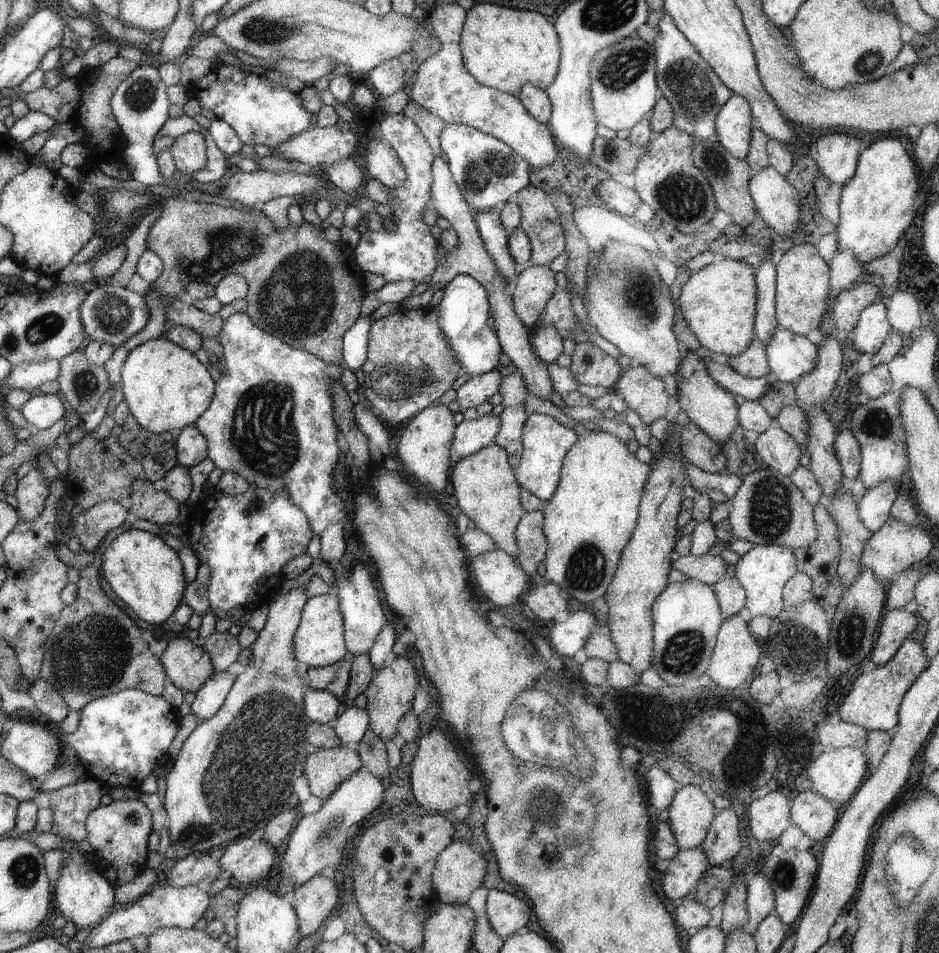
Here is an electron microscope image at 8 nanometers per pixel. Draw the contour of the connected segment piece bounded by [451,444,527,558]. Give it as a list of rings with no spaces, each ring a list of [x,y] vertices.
[[[493,444],[489,448],[481,448],[473,456],[457,460],[453,466],[451,484],[457,506],[469,520],[473,520],[475,528],[489,534],[495,540],[497,550],[503,550],[517,558],[519,548],[515,540],[515,528],[519,520],[527,514],[527,510],[521,506],[521,486],[513,476],[513,468],[509,466],[509,454],[505,452],[505,448]]]

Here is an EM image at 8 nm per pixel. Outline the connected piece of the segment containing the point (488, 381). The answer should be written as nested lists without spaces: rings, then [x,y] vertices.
[[[497,370],[469,378],[461,388],[457,388],[457,404],[461,406],[461,410],[475,408],[481,402],[489,400],[489,396],[493,396],[495,392],[501,390],[499,380],[501,380],[501,376]]]

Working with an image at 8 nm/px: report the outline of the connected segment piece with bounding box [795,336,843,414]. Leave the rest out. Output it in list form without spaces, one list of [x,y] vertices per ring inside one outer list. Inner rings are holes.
[[[833,336],[825,338],[823,346],[819,346],[819,356],[813,372],[795,382],[795,406],[801,406],[805,414],[809,414],[813,408],[823,406],[837,386],[841,362],[841,344]]]

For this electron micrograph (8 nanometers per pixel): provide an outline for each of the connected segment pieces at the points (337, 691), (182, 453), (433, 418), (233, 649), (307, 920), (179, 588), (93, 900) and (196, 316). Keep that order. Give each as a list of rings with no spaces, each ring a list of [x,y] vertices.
[[[345,660],[325,666],[325,668],[309,668],[307,670],[311,690],[331,692],[333,696],[339,698],[339,702],[343,700],[343,696],[347,696],[345,692],[349,686],[349,676],[351,676],[351,662],[345,662]]]
[[[195,426],[183,428],[181,432],[175,434],[175,450],[177,450],[179,466],[185,466],[189,470],[199,462],[203,462],[205,454],[209,454],[207,438]]]
[[[431,406],[419,412],[413,420],[409,420],[403,428],[403,434],[397,440],[397,456],[405,468],[405,472],[421,486],[431,490],[441,490],[447,484],[449,472],[449,448],[453,448],[453,414],[441,406]]]
[[[219,632],[209,634],[205,638],[203,648],[205,648],[205,652],[209,652],[213,668],[217,672],[223,672],[223,670],[227,670],[229,664],[237,662],[239,652],[241,652],[241,644],[237,642],[237,638],[233,638],[231,634],[219,634]]]
[[[315,876],[307,884],[293,890],[291,898],[295,900],[297,916],[299,916],[299,932],[301,936],[315,934],[319,926],[327,924],[327,918],[337,912],[341,902],[341,886],[337,886],[329,878]]]
[[[125,530],[117,536],[101,556],[101,572],[113,594],[123,600],[125,608],[147,624],[163,624],[181,606],[185,580],[181,562],[159,536],[143,530]]]
[[[59,850],[65,854],[67,862],[63,864],[61,872],[59,872],[59,880],[53,892],[53,902],[55,902],[55,912],[59,916],[65,918],[65,922],[73,922],[77,930],[83,928],[93,928],[97,924],[101,924],[101,920],[105,920],[109,916],[109,908],[115,904],[113,896],[111,896],[111,884],[99,876],[95,870],[87,870],[85,868],[85,860],[81,852],[73,852],[73,850]]]
[[[175,300],[167,304],[167,324],[189,328],[201,338],[217,338],[225,320],[221,320],[219,314],[209,316],[207,312],[197,310],[193,304],[187,306],[181,300]]]

